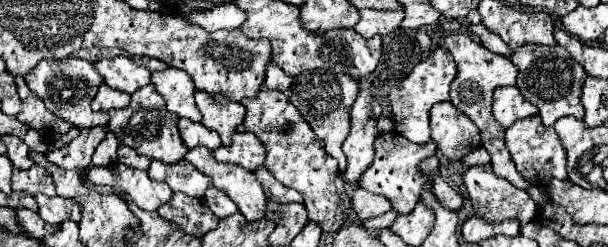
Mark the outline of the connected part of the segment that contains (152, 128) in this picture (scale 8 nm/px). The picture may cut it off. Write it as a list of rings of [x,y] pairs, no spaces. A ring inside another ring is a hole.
[[[148,84],[144,88],[138,88],[132,94],[132,100],[126,108],[110,112],[108,128],[118,136],[118,140],[130,148],[134,148],[138,154],[144,154],[152,160],[160,160],[166,164],[174,164],[184,158],[186,146],[178,132],[178,118],[174,112],[168,112],[162,96],[156,92],[154,84]]]

